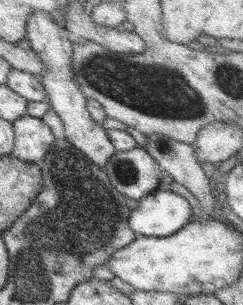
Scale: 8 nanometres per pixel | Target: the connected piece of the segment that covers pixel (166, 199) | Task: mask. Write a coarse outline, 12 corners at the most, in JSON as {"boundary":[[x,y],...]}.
{"boundary":[[157,189],[128,225],[136,237],[164,237],[188,225],[193,207]]}

